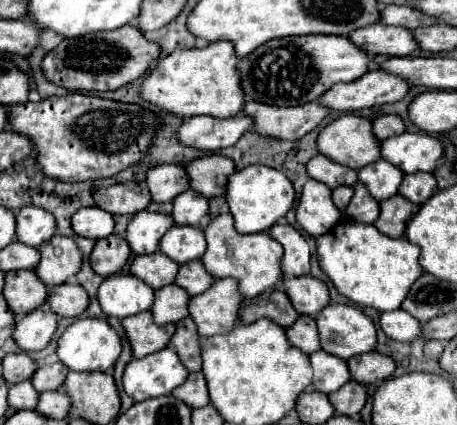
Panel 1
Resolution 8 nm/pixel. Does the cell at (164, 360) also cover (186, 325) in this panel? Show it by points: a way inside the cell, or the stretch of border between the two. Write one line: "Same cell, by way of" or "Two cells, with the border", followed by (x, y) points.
Two cells, with the border (168, 346), (172, 347), (176, 351), (176, 354), (179, 356), (180, 362), (182, 362), (182, 364), (185, 366), (185, 369), (189, 373)

